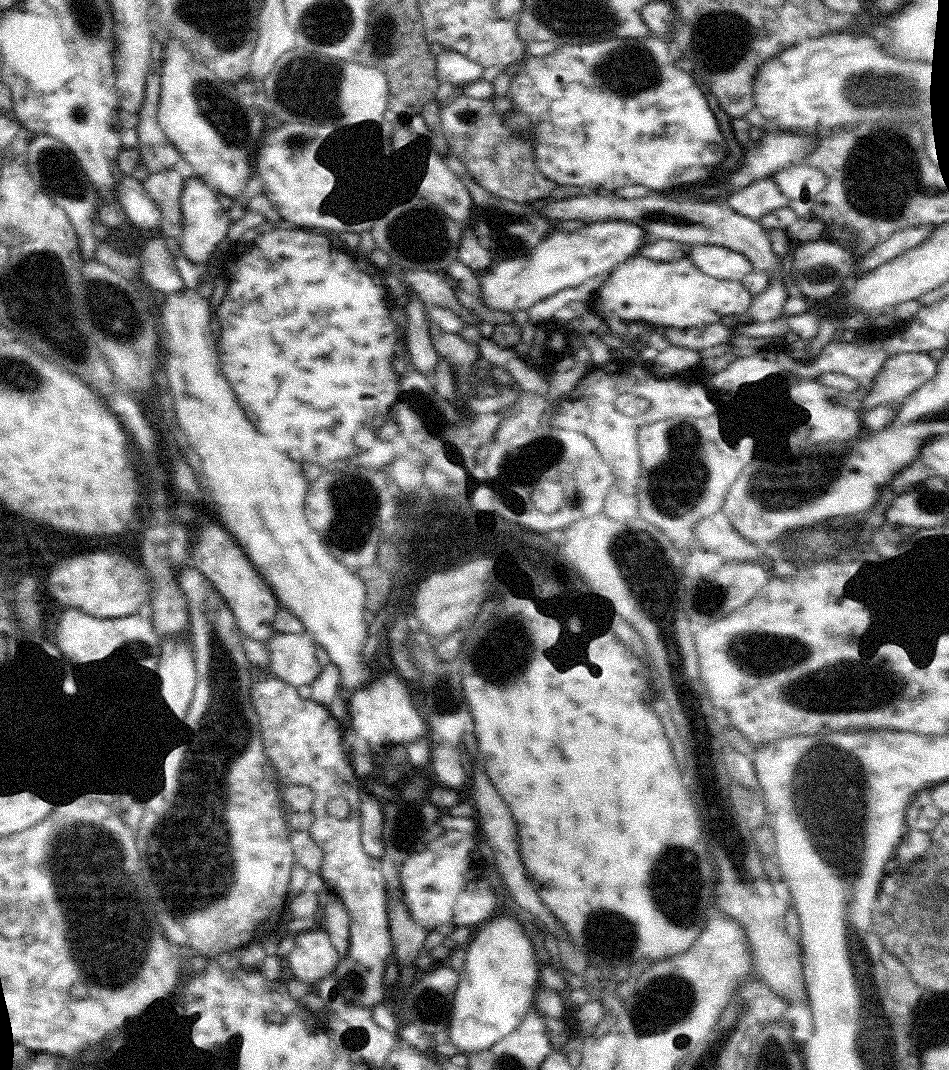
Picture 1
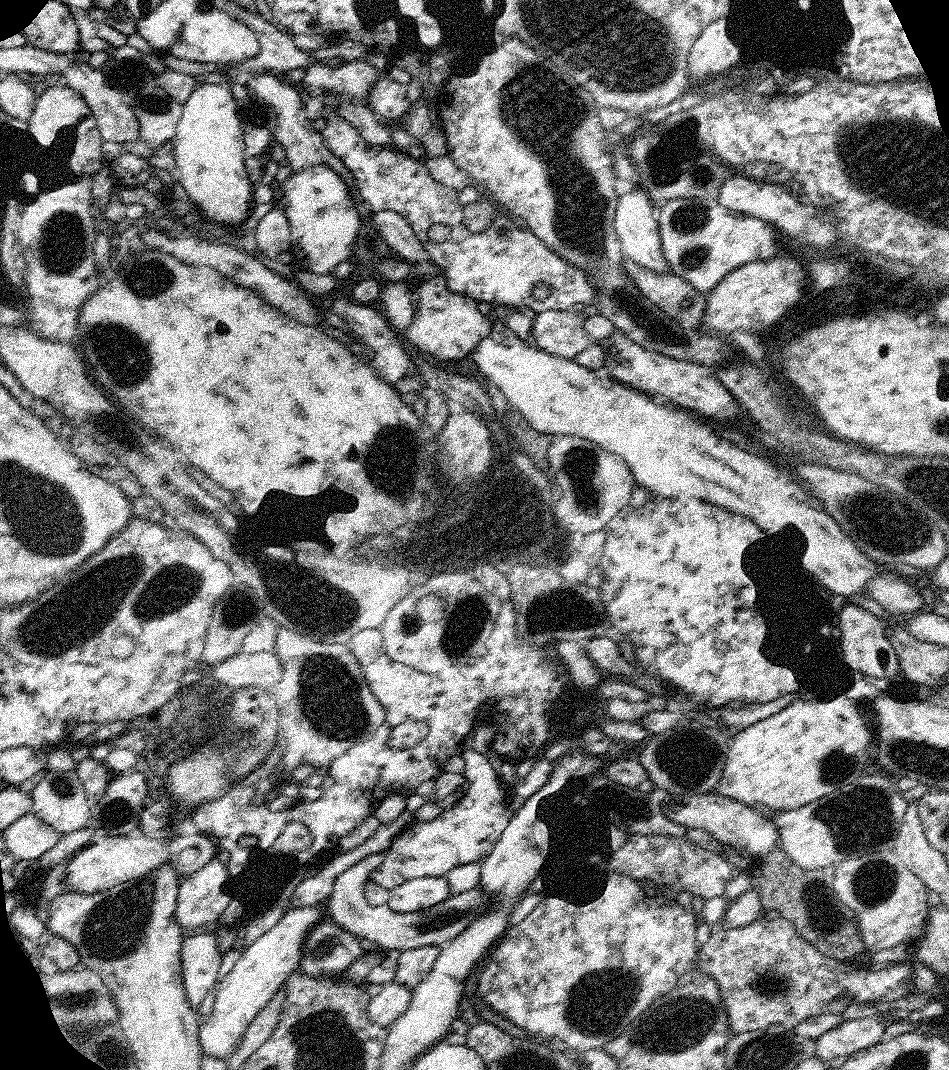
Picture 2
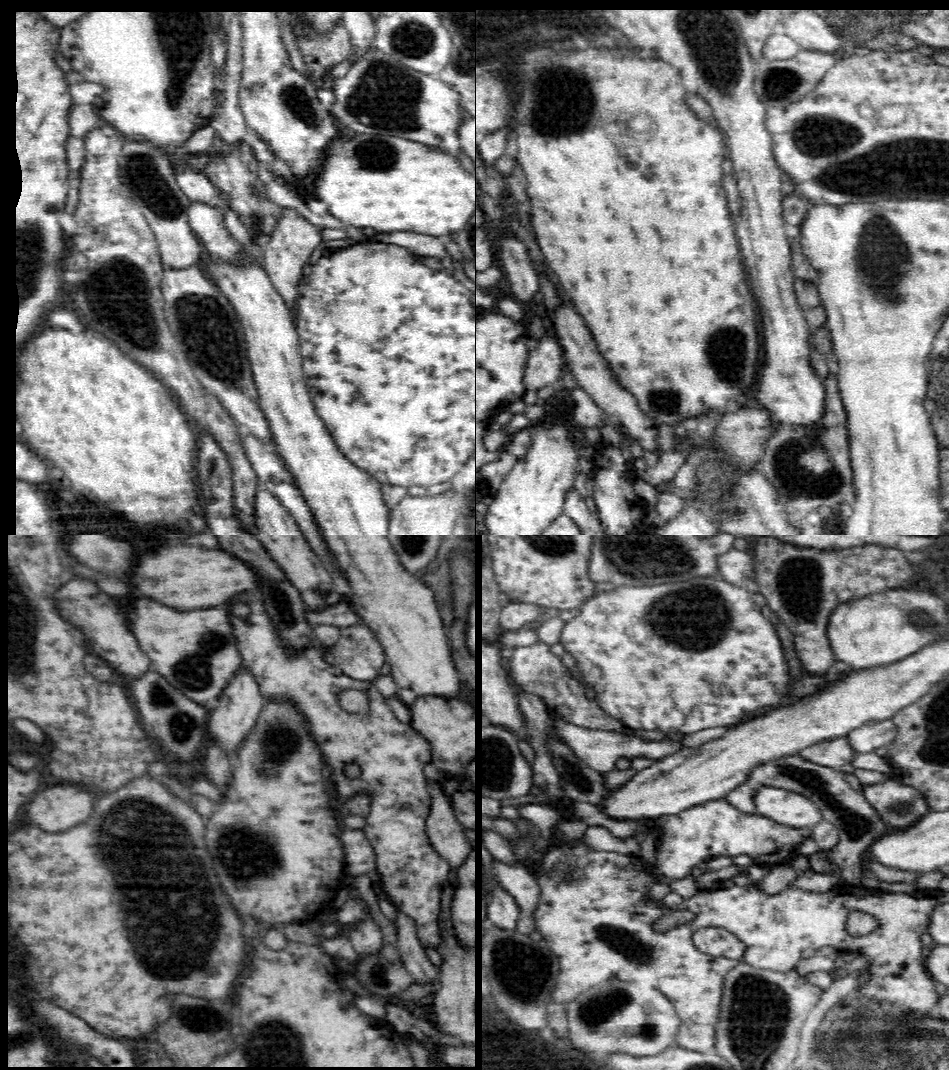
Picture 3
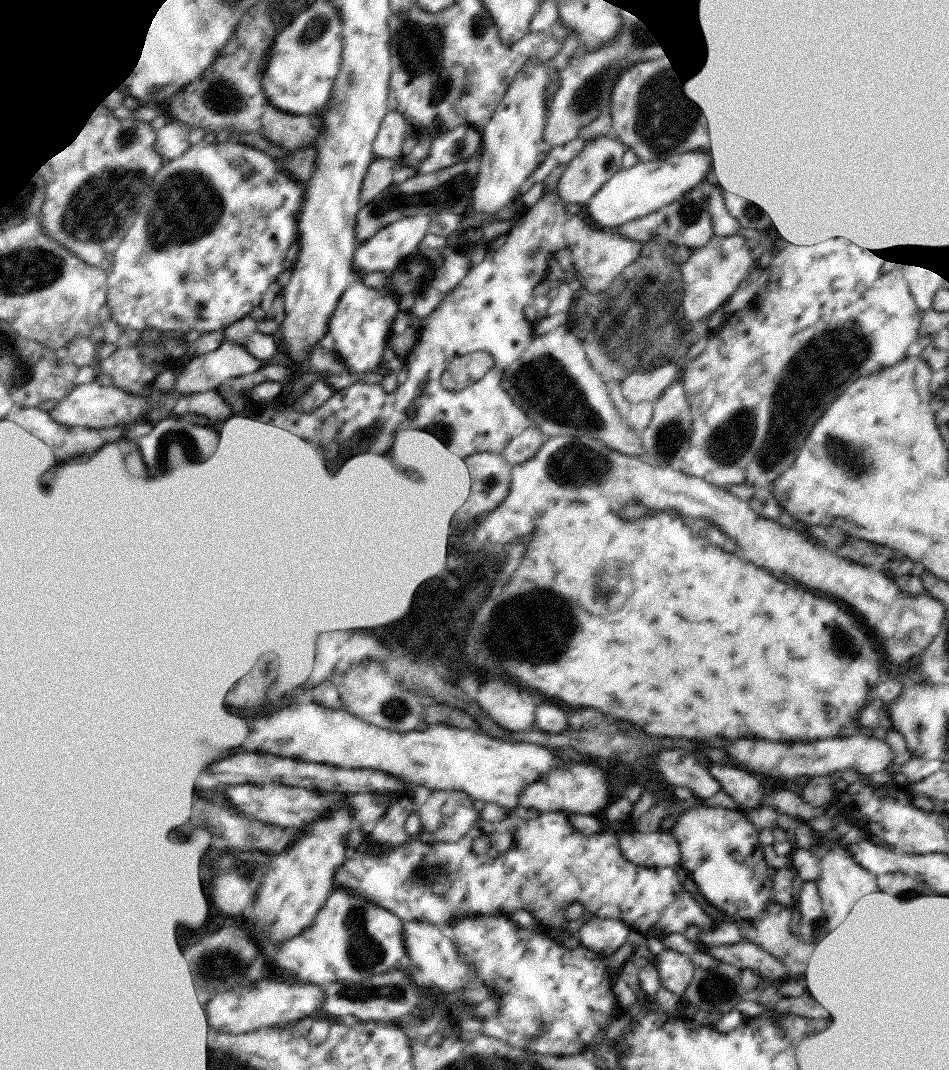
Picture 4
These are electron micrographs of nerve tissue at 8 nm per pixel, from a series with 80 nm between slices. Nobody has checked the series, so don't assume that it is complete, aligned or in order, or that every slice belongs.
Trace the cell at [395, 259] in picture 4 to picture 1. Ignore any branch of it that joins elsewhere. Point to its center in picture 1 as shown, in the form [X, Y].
[719, 263]

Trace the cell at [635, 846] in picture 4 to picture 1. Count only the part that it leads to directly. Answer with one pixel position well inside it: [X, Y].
[372, 810]

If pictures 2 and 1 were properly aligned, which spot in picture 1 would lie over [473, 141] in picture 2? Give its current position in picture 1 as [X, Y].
[263, 868]

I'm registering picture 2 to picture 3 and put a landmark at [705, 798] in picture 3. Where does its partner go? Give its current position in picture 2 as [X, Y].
[492, 853]

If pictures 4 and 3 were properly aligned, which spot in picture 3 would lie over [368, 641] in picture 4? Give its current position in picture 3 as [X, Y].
[459, 502]

